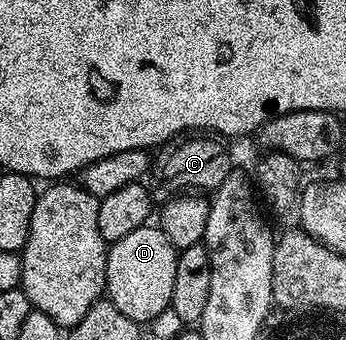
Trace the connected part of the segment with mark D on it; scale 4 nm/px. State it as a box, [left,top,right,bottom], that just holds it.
[106,223,179,323]

